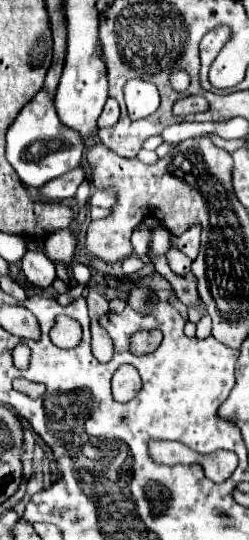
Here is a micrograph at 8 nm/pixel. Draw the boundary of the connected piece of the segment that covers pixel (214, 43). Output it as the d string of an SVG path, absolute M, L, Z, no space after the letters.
M219 25L212 31L209 31L201 40L200 61L202 61L202 65L200 65L200 87L204 91L212 91L215 94L221 94L222 92L208 83L208 69L210 69L210 63L214 61L222 47L230 39L230 33L229 27Z

